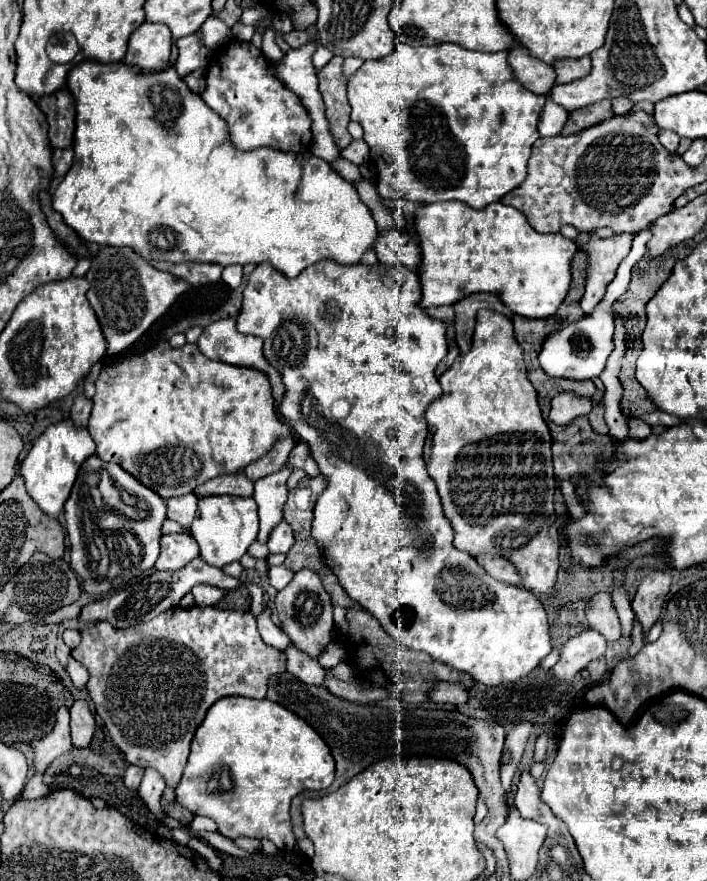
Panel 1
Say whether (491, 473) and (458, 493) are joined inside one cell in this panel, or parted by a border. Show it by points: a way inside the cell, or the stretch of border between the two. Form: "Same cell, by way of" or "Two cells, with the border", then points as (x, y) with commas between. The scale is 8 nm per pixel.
Same cell, by way of (472, 496), (459, 494)

